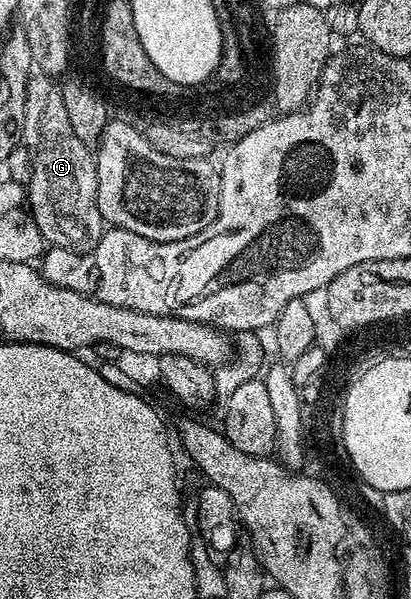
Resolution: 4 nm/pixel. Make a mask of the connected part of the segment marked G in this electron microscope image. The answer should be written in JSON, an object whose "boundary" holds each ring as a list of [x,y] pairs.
{"boundary":[[[31,76],[20,112],[24,116],[21,145],[32,160],[28,207],[42,239],[77,254],[86,254],[104,233],[98,207],[98,164],[91,147],[72,132],[59,83],[50,76]]]}

